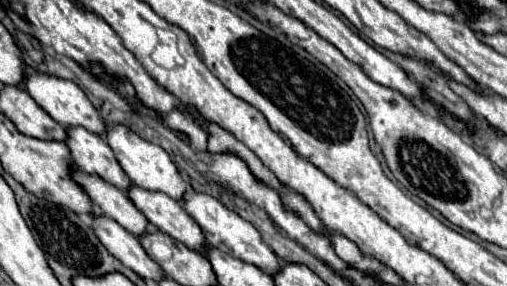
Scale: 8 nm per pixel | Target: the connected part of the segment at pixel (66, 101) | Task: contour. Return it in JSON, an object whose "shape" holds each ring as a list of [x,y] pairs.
{"shape":[[[37,72],[37,74],[27,74],[25,88],[27,88],[27,92],[33,96],[33,100],[35,100],[53,120],[57,120],[59,124],[63,124],[63,126],[75,124],[75,126],[87,128],[89,132],[95,132],[97,136],[103,136],[103,132],[107,132],[105,120],[99,116],[97,108],[89,102],[87,94],[85,94],[77,84],[73,84],[73,82],[69,82],[69,80],[61,80],[61,78],[55,78],[55,76]]]}

